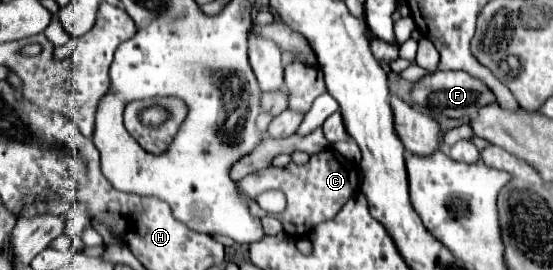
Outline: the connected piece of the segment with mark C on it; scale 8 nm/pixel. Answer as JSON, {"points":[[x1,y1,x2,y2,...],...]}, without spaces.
{"points":[[323,150,311,156,311,160,303,166,289,162,283,168,275,168,275,166,267,166,263,170,251,172,245,178,235,182,237,190,241,194,245,194,249,198,251,204,251,214,257,218,263,218,265,212,257,206,255,198,257,194,277,188,287,196,287,208,285,212,277,214,277,218,283,222,283,228,289,236,303,236,307,232,311,232,317,224,321,224,323,220,331,220,337,216,337,212,345,206,345,202,355,196,355,192,359,190,359,170,353,162,345,160,343,156,339,156,333,150]]}

